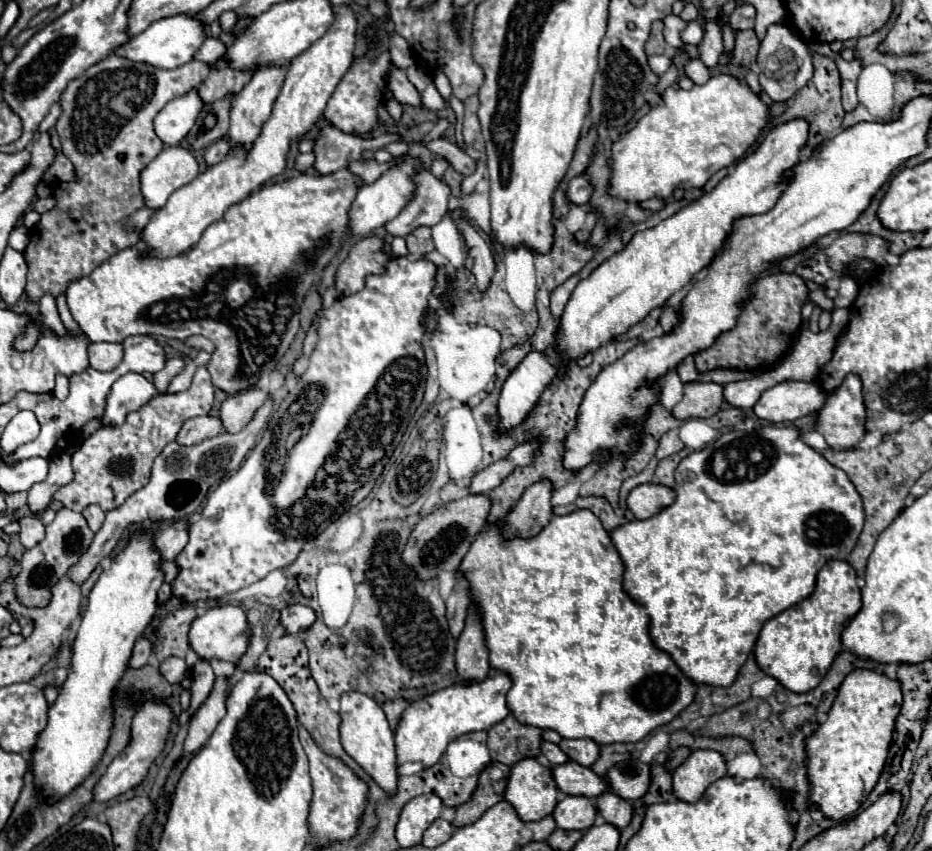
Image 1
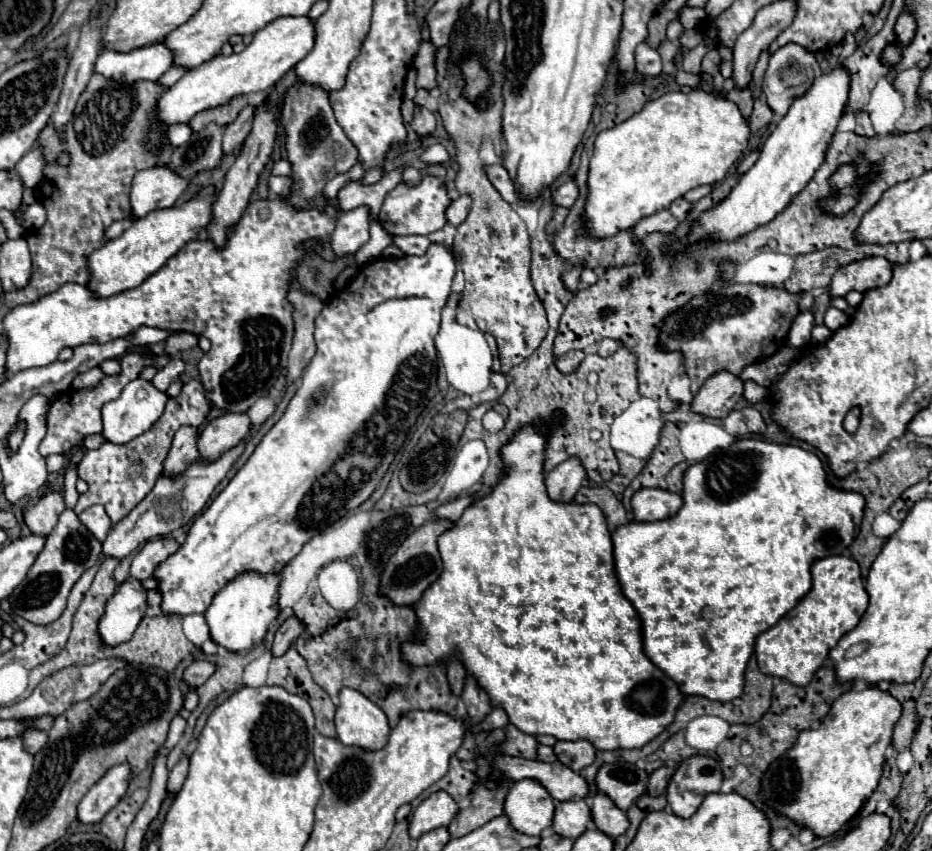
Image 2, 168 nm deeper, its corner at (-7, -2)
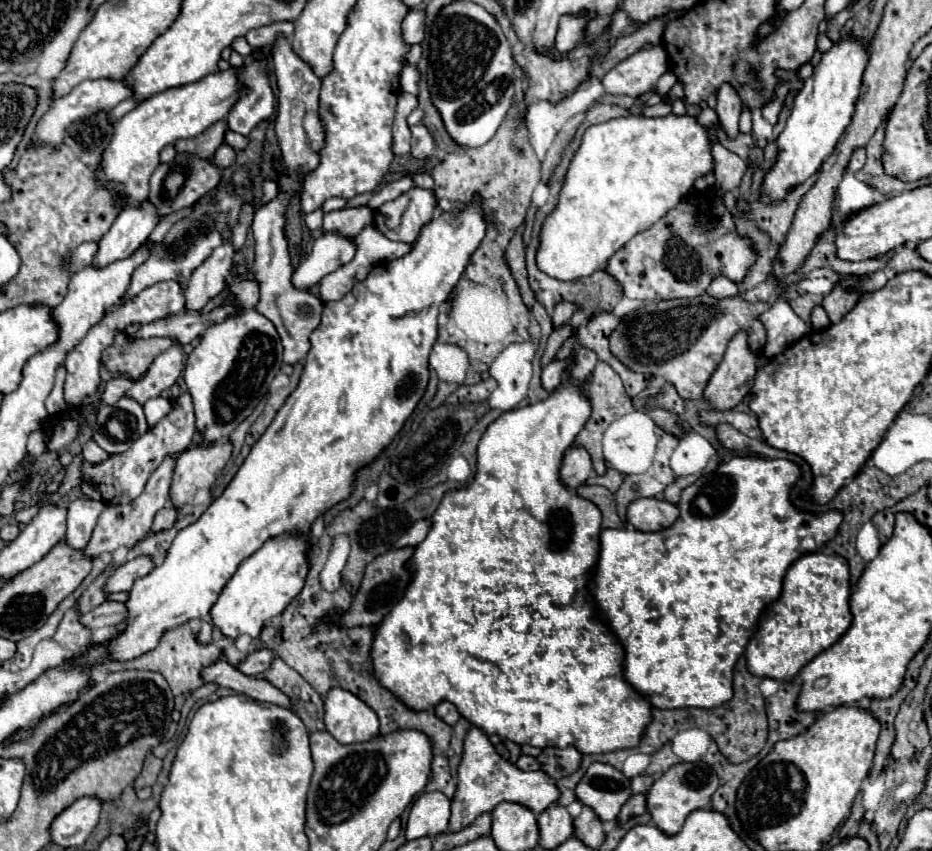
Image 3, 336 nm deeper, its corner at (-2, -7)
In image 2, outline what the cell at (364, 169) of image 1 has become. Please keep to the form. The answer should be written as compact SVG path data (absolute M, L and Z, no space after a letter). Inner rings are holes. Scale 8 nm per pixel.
M406 165L396 167L394 171L386 173L378 183L374 185L364 185L362 181L348 181L340 191L338 191L338 205L344 211L350 211L354 207L366 205L370 207L372 217L378 215L386 193L390 193L400 181L402 181L402 173L404 173Z

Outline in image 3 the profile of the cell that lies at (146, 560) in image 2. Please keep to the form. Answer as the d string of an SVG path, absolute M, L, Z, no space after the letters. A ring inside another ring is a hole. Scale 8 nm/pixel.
M139 556L123 566L119 566L113 576L107 578L103 592L129 592L133 582L145 574L149 574L153 570L153 560L149 556Z

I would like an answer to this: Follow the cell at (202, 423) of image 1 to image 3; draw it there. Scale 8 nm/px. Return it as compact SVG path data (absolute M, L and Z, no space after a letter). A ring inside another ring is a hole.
M165 458L165 462L151 474L143 494L139 498L135 498L129 504L107 504L105 510L101 512L97 526L93 530L93 536L87 544L87 548L83 550L85 558L95 558L103 552L115 552L119 546L125 548L133 548L135 544L139 544L143 538L147 538L151 534L151 524L155 518L155 512L159 512L159 508L167 506L169 502L169 488L171 488L171 478L173 478L173 468L175 468L175 458Z

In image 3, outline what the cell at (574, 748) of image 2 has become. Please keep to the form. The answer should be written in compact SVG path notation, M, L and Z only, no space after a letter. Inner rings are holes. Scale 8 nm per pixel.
M567 746L567 748L543 748L541 754L537 756L539 764L541 764L541 770L553 778L553 780L559 780L559 778L565 778L569 774L573 774L579 764L581 764L581 752L573 746Z

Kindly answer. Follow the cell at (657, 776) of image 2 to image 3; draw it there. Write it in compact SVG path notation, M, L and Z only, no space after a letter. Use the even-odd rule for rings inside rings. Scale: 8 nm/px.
M639 794L639 796L631 796L631 798L623 804L623 808L621 808L619 816L617 816L617 822L623 824L623 822L627 822L627 820L633 818L633 816L641 816L641 814L645 814L645 810L647 810L645 796L643 796L643 794Z

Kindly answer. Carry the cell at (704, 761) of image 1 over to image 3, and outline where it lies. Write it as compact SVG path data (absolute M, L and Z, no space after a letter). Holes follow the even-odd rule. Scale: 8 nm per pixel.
M699 760L699 762L681 762L671 766L659 780L653 782L653 786L647 792L647 812L651 814L653 824L665 832L665 834L677 834L685 822L685 818L693 812L693 810L701 810L701 808L709 808L709 800L713 796L713 792L719 786L719 778L715 776L715 770Z

